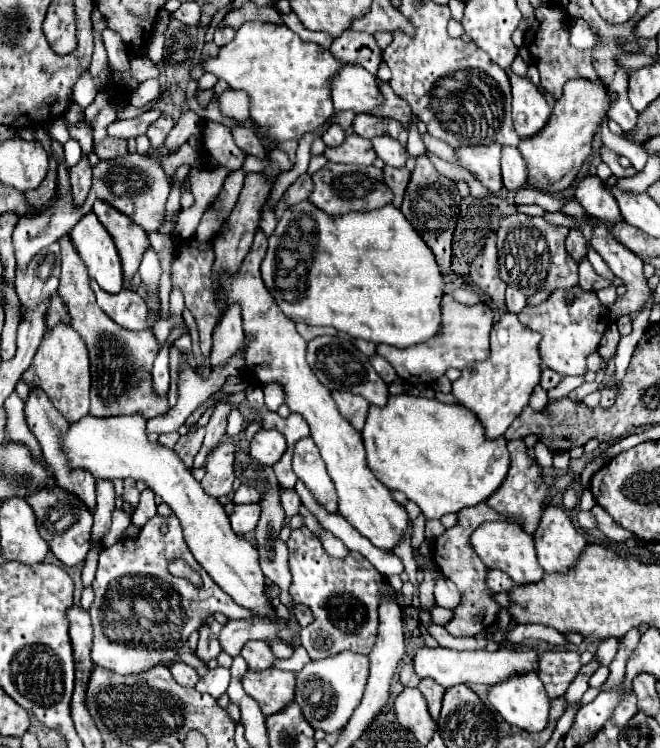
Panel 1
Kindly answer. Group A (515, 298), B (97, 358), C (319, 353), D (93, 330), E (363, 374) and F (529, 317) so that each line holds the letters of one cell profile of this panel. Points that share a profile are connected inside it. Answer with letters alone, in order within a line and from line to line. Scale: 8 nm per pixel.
A
B D
C E
F

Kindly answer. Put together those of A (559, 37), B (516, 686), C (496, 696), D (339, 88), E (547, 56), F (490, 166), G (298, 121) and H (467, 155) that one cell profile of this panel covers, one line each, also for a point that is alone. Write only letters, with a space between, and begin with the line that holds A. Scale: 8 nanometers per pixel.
A E
B C
D
F H
G

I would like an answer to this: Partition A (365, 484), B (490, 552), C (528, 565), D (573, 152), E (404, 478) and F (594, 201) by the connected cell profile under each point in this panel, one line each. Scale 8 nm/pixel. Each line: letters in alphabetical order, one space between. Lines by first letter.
A
B C
D
E
F

